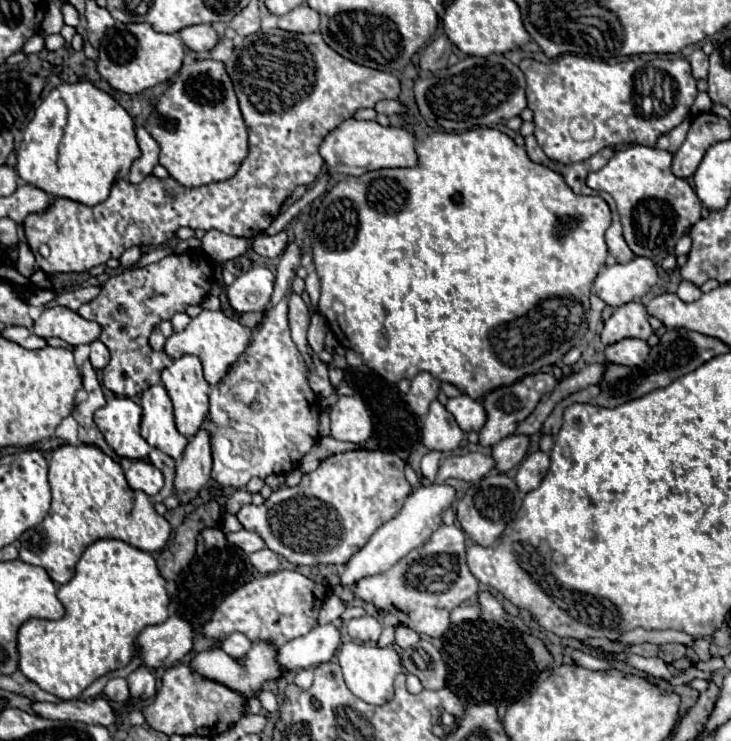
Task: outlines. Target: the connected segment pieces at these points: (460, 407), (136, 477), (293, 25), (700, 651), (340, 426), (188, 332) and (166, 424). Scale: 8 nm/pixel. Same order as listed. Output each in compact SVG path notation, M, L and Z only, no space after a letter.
M460 395L460 397L448 399L446 409L454 415L456 423L458 423L460 429L466 431L466 433L470 433L470 431L480 431L482 425L486 423L484 407L482 407L478 401L470 399L468 395Z
M132 461L132 465L124 471L124 475L132 489L144 491L146 495L156 495L164 485L162 471L144 461Z
M300 5L288 15L282 15L278 19L278 27L292 33L316 33L318 25L320 25L320 15L308 5Z
M696 637L696 639L694 639L692 649L696 651L696 655L698 655L700 661L708 661L708 659L710 659L708 647L710 647L710 641L708 641L708 639L702 639L702 637Z
M340 395L330 411L330 437L350 443L366 443L372 433L372 419L358 395Z
M202 311L198 317L194 317L190 321L190 325L184 331L172 333L168 337L164 351L172 359L178 359L186 353L196 355L202 361L206 381L210 385L218 385L222 381L222 377L228 373L230 365L236 361L236 357L240 357L240 353L244 353L244 349L248 347L248 341L250 341L250 329L240 325L236 319L226 317L222 311Z
M162 385L150 387L142 395L142 437L148 445L170 455L174 461L180 461L188 439L178 433L172 415L172 401Z

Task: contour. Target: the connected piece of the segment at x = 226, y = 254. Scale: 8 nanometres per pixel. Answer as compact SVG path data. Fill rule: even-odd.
M216 231L208 233L208 237L206 237L206 253L220 263L240 257L248 249L250 249L250 245L248 245L248 239L244 239L244 237L232 237L226 233L216 233Z

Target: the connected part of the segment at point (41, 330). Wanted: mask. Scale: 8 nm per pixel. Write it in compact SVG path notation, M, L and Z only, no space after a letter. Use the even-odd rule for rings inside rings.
M54 307L54 309L46 309L34 321L32 333L36 333L38 337L60 337L68 345L76 347L98 339L100 325L94 321L82 319L78 313L66 307Z

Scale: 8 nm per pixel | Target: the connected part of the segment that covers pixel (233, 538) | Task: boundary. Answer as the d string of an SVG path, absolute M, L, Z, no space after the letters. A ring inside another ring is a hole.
M236 531L236 533L228 533L228 541L236 547L240 547L244 553L254 553L254 551L260 551L266 547L264 539L256 533L256 531Z

